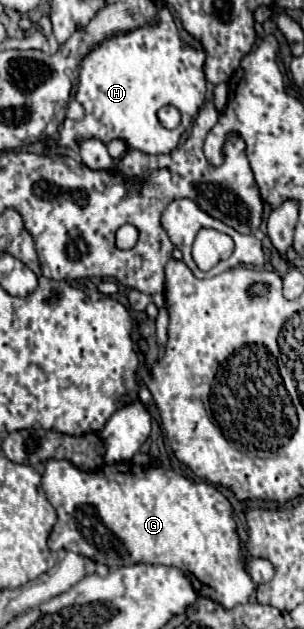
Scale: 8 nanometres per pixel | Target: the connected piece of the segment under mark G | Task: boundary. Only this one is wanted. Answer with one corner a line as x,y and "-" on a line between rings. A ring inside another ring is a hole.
55,459
47,461
41,487
59,517
49,536
49,549
65,549
85,555
109,569
137,563
177,567
185,573
185,577
189,577
193,589
201,597
217,601
227,611
249,601
255,583
247,573
247,561
241,553
241,539
231,517
231,503
217,487
203,481
195,485
173,469
115,463
103,465
97,471
79,471
73,463

